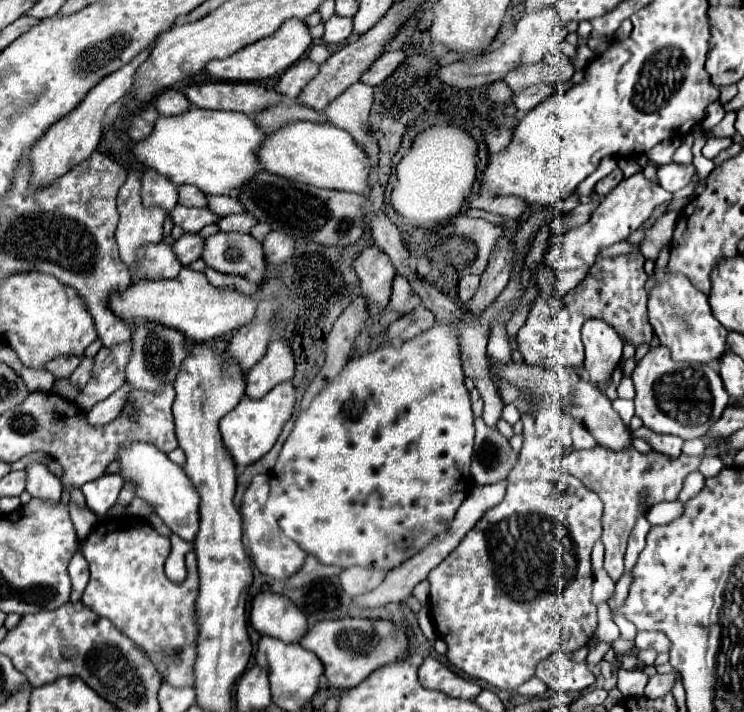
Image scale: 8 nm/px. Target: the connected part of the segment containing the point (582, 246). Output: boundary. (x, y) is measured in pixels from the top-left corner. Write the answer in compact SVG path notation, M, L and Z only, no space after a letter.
M635 173L629 179L623 179L597 207L597 211L593 211L593 215L589 217L587 223L583 223L577 229L569 229L563 235L557 235L553 239L551 249L543 255L543 265L555 271L557 277L557 285L555 285L555 295L561 297L567 291L571 291L573 287L577 287L577 283L581 283L581 279L585 279L585 275L589 273L589 269L593 267L593 263L597 261L597 257L601 255L601 251L605 247L611 247L613 243L625 241L633 231L637 231L643 221L651 215L651 211L669 201L673 195L667 193L661 185L651 183L643 173Z

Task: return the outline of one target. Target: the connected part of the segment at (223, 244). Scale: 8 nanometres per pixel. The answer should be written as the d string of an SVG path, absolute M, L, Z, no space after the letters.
M219 231L207 237L201 259L215 271L241 275L255 283L261 283L267 277L263 247L245 233Z

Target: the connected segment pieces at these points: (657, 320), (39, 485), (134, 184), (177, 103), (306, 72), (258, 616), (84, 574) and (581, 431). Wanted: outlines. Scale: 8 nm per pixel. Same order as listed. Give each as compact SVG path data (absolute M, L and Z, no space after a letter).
M665 267L655 269L653 277L657 283L649 295L649 321L653 325L653 333L659 335L661 345L671 349L675 361L695 361L705 365L719 361L725 353L727 329L715 319L707 295L697 291L685 275L669 275Z
M33 463L27 469L27 491L33 497L41 497L41 499L49 499L53 503L57 503L61 499L61 479L55 477L43 463Z
M133 171L127 175L127 181L123 183L123 187L119 189L117 195L117 209L119 209L119 225L115 231L115 239L119 245L119 255L123 259L123 263L127 263L131 269L135 267L137 261L137 253L139 247L143 243L159 243L163 239L163 221L165 221L165 211L161 211L161 207L143 207L141 203L141 173Z
M167 89L167 91L163 91L161 95L155 97L153 105L165 117L167 115L183 115L185 111L191 109L189 99L179 89Z
M299 59L293 67L289 67L283 75L281 75L281 81L277 83L277 91L295 99L303 89L305 85L317 75L317 69L319 65L313 63L311 59Z
M259 593L251 605L251 625L259 635L281 639L283 643L299 643L309 629L307 617L283 595Z
M81 541L77 553L73 555L71 563L69 563L69 575L71 575L71 581L73 581L73 591L71 591L71 599L69 601L81 601L81 595L87 587L87 581L89 581L89 567L87 567L87 561L83 559L81 555Z
M573 421L571 435L573 435L573 447L575 449L591 449L591 447L595 447L593 435L587 431L587 427L581 421Z

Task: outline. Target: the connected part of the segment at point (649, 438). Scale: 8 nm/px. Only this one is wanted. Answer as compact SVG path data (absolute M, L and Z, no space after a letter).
M641 427L641 429L633 431L633 437L645 439L655 451L659 451L659 453L663 453L663 455L669 455L669 457L677 457L677 455L681 455L683 439L677 437L677 435L661 435L661 433L649 431L647 427Z

